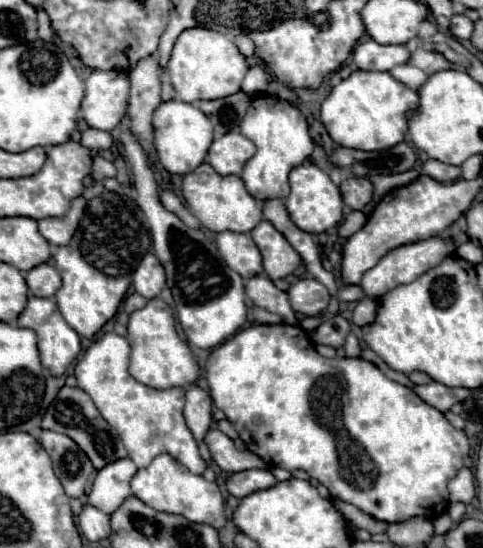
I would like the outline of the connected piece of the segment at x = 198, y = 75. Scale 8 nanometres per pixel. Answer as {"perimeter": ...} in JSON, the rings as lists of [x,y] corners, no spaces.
{"perimeter":[[[189,28],[181,32],[175,42],[171,60],[167,64],[167,72],[171,84],[183,102],[195,100],[219,100],[241,90],[241,82],[249,70],[247,58],[239,52],[235,42],[221,32],[205,30],[205,28]]]}

